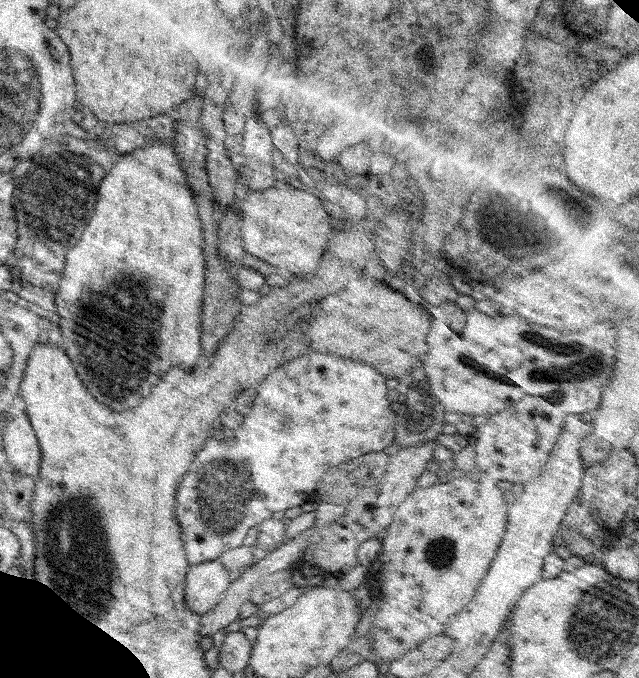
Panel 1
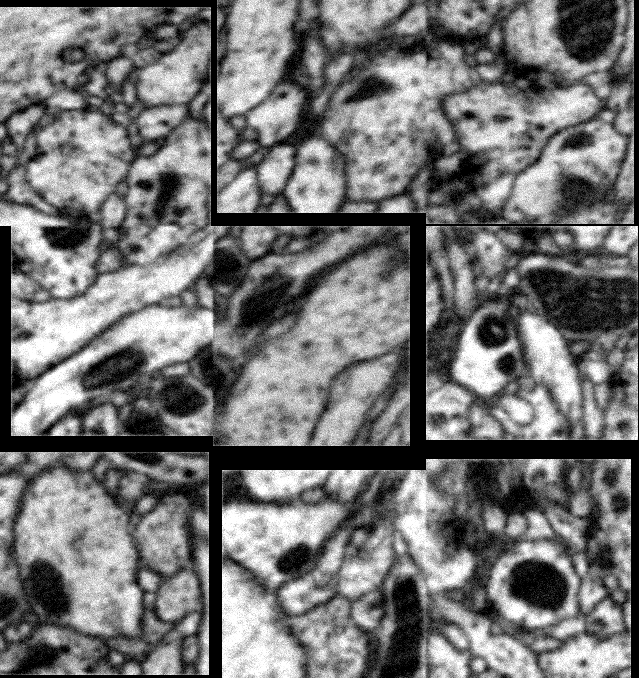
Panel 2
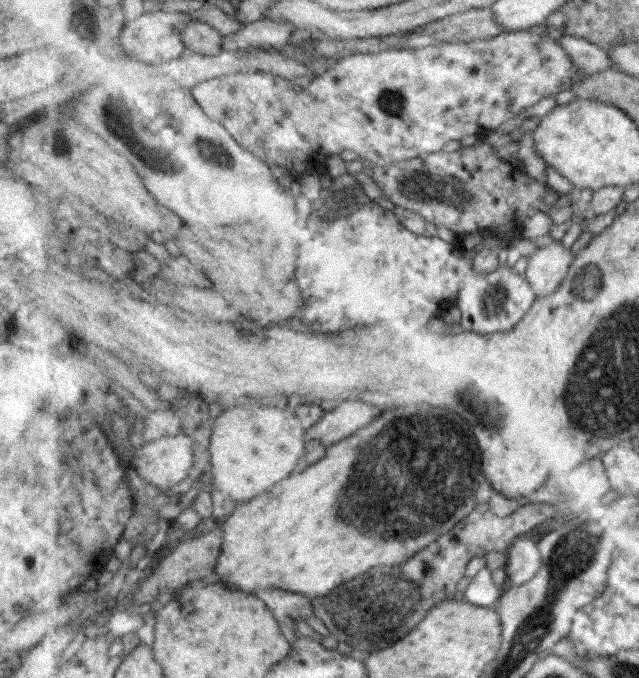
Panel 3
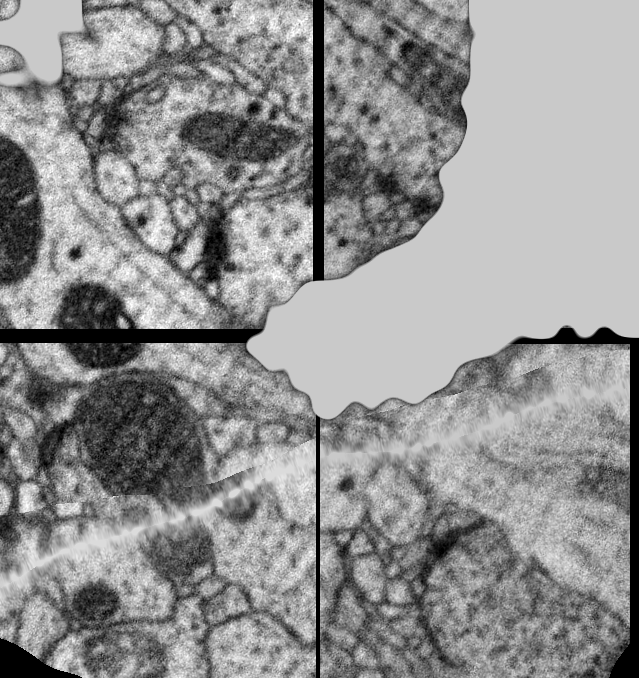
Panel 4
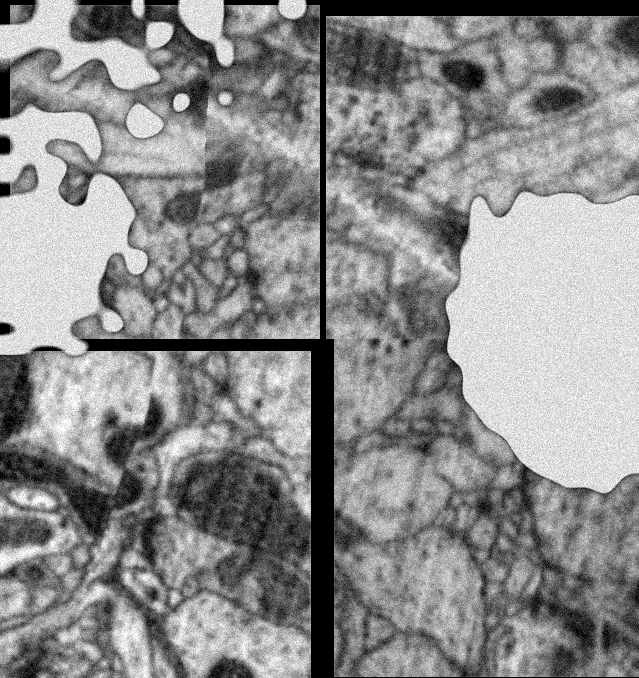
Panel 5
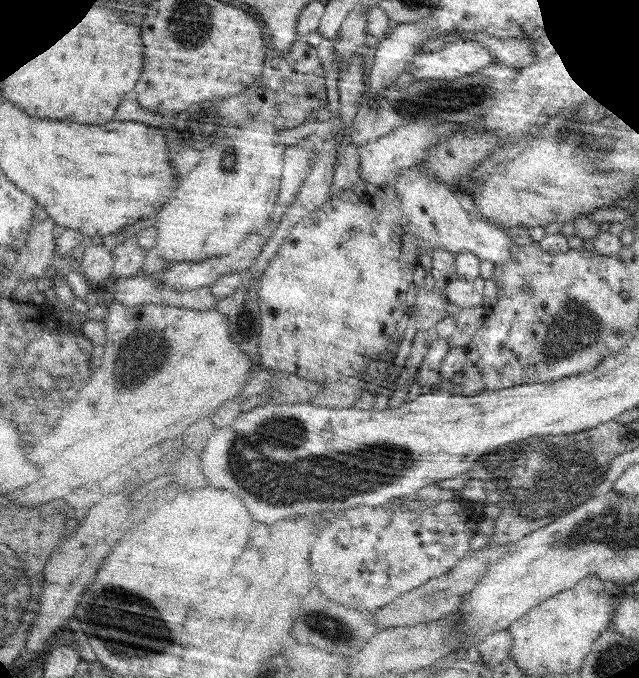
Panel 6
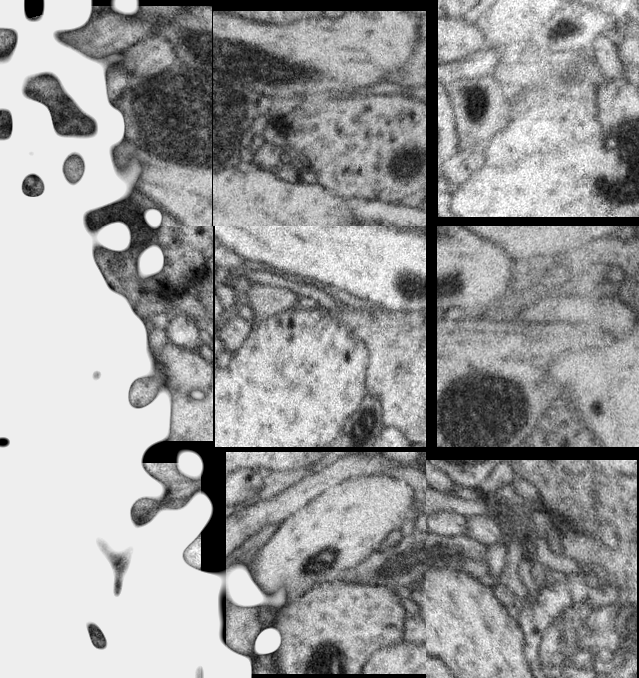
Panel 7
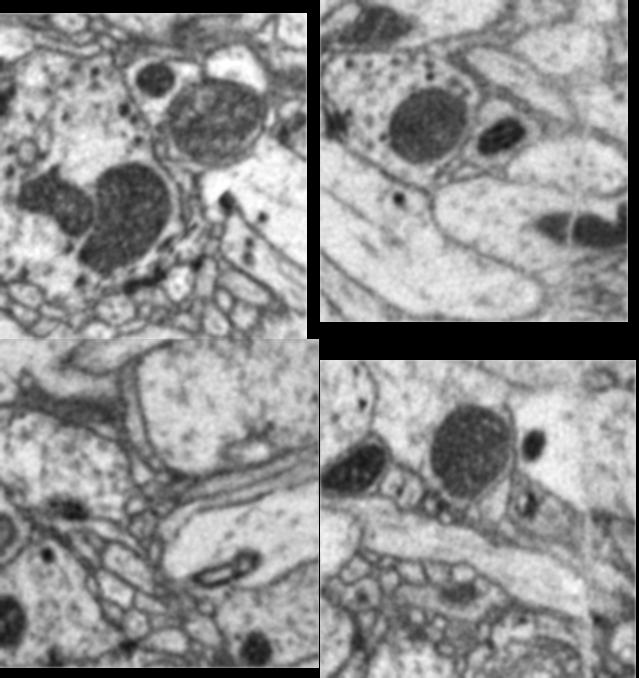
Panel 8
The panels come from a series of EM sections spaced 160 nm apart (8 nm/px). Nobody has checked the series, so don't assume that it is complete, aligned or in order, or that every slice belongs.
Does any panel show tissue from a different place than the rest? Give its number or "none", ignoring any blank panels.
2

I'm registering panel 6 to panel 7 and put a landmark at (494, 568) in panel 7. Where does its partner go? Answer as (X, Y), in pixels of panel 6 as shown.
(69, 229)

